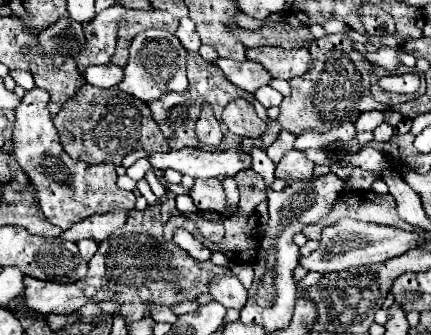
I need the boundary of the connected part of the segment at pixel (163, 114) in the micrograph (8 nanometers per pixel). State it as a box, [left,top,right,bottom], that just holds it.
[150,52,264,148]

